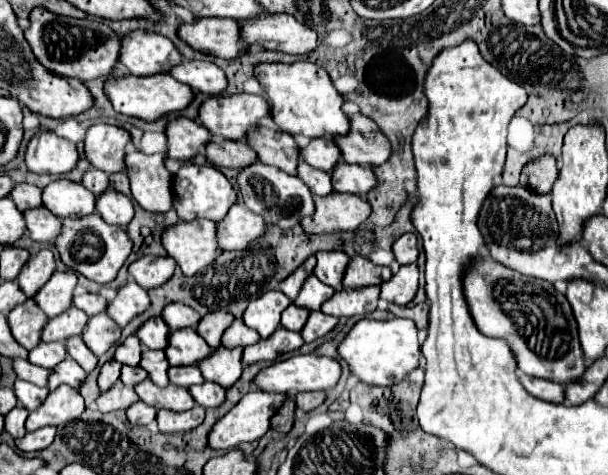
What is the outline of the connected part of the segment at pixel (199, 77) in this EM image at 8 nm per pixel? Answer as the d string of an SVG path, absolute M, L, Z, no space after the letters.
M183 61L175 65L169 75L185 85L189 85L193 91L201 91L207 95L219 95L223 93L227 79L225 73L209 63L209 61Z

